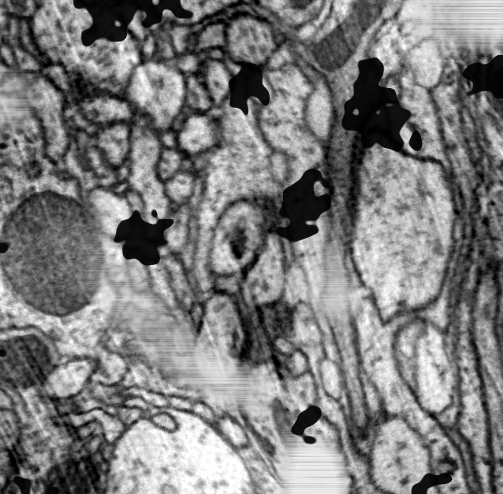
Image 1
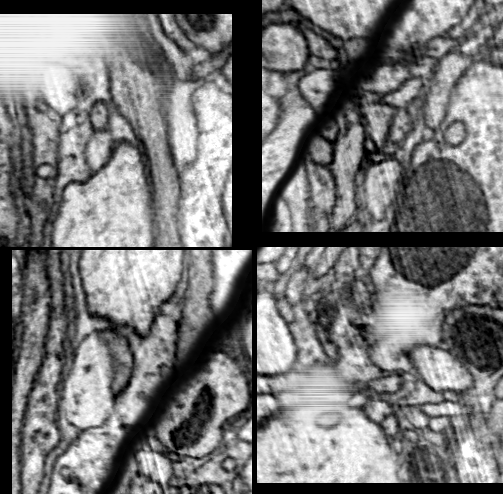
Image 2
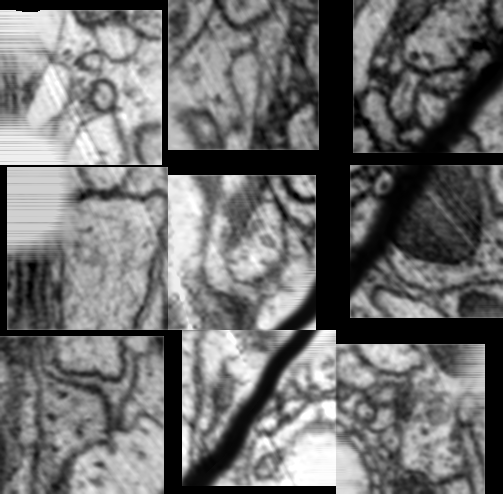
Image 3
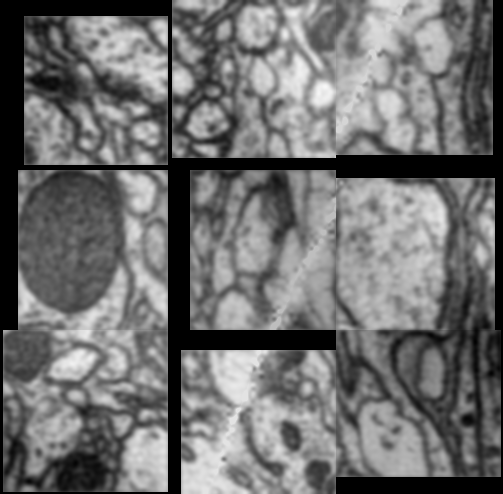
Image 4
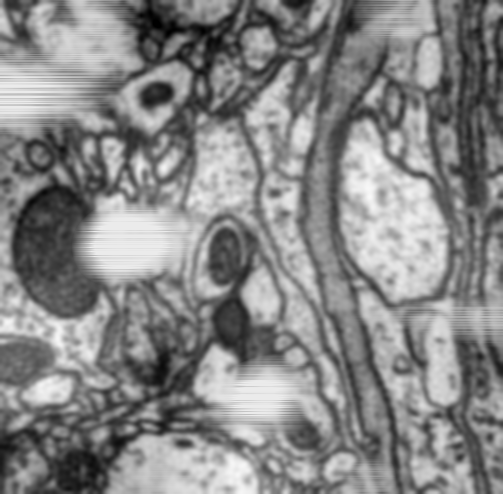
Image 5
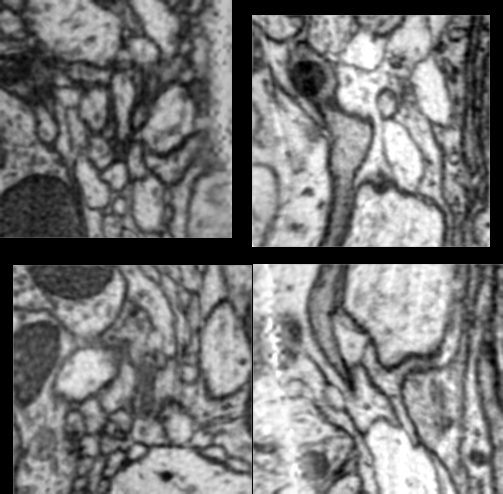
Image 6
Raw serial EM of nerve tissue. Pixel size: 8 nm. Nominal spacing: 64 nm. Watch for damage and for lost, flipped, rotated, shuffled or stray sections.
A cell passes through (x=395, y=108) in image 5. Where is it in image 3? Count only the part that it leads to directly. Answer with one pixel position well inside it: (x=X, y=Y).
(x=102, y=94)

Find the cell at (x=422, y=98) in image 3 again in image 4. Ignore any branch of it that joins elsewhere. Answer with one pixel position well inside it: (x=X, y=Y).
(x=146, y=132)

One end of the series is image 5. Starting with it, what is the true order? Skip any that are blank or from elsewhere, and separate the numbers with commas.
5, 2, 1, 4, 6, 3

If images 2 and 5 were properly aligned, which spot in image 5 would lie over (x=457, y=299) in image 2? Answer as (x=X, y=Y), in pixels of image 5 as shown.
(x=40, y=329)

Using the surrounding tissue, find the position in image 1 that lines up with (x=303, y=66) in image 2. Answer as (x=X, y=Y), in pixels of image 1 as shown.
(x=234, y=63)

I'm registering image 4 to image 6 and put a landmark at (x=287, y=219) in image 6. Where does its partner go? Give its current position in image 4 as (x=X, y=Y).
(x=319, y=197)

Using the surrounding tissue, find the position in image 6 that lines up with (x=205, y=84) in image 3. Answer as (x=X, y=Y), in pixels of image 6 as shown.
(x=286, y=128)

